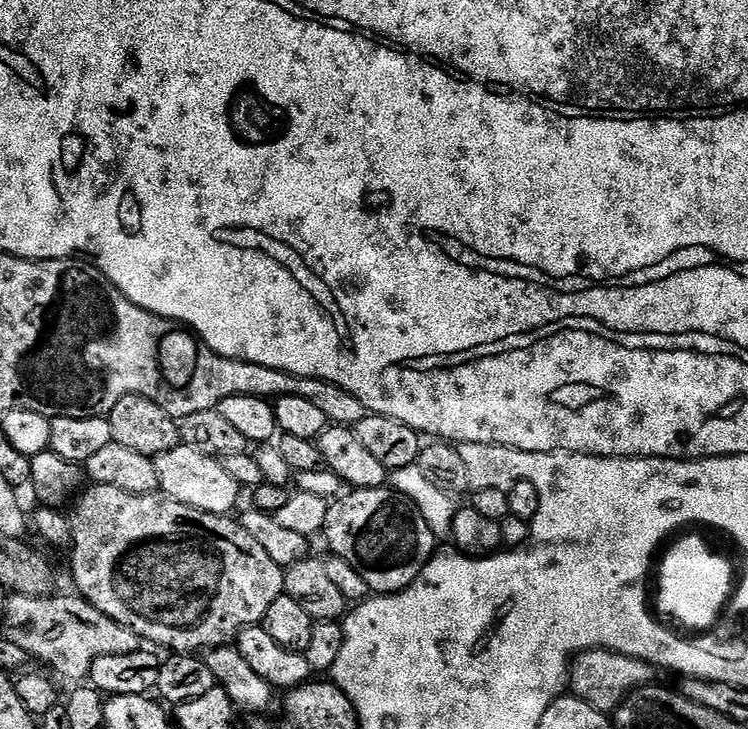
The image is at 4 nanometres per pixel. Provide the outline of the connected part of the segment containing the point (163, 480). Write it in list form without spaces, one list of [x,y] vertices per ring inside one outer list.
[[[180,443],[174,450],[166,450],[166,454],[155,457],[155,461],[159,491],[169,500],[177,500],[186,506],[219,516],[229,515],[233,511],[231,508],[240,500],[240,484],[226,474],[223,463],[210,454],[202,454],[202,450],[194,450],[194,446]]]

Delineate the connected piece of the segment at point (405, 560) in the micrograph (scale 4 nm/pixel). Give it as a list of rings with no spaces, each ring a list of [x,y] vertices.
[[[391,487],[358,488],[333,499],[328,505],[328,517],[324,523],[323,535],[328,536],[331,555],[346,558],[362,578],[366,578],[369,589],[376,594],[401,592],[406,590],[422,574],[429,560],[438,551],[438,539],[431,532],[430,526],[416,508],[405,496]]]

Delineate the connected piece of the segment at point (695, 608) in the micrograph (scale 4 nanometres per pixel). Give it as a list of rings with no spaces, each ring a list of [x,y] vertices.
[[[710,530],[680,532],[680,536],[674,540],[676,542],[666,554],[662,578],[662,612],[670,614],[670,622],[688,622],[695,628],[706,626],[726,596],[730,580],[728,564],[716,556],[716,548],[710,548]]]

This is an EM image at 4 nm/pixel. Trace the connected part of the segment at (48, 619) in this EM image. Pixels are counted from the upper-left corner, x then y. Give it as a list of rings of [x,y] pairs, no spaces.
[[[12,594],[2,613],[4,637],[14,642],[14,646],[22,646],[22,650],[26,650],[35,661],[38,659],[49,664],[57,677],[65,676],[68,680],[76,680],[72,682],[84,682],[91,677],[92,667],[94,662],[98,662],[98,658],[106,658],[106,654],[145,651],[146,641],[139,634],[102,614],[102,610],[95,608],[83,596],[60,595],[30,598]]]

